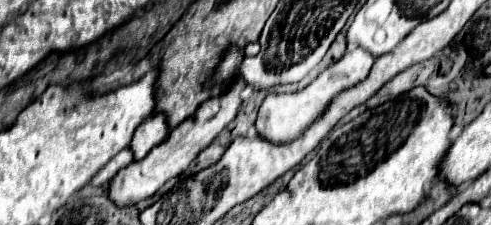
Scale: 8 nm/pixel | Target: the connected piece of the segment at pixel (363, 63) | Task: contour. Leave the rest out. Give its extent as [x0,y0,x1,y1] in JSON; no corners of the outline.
[256,45,374,143]

